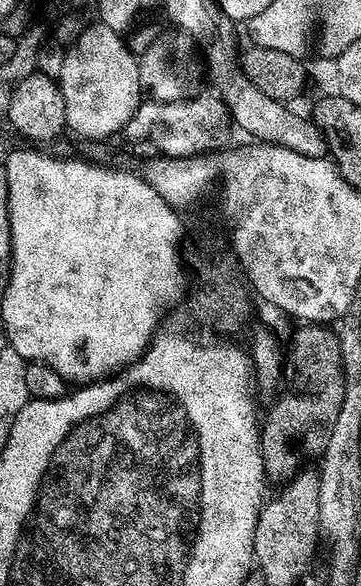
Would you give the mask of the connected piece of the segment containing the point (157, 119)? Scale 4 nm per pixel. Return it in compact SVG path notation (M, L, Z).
M193 95L176 101L143 100L123 130L129 142L153 141L165 157L186 158L221 150L227 146L222 123L229 120L225 100L214 95Z

